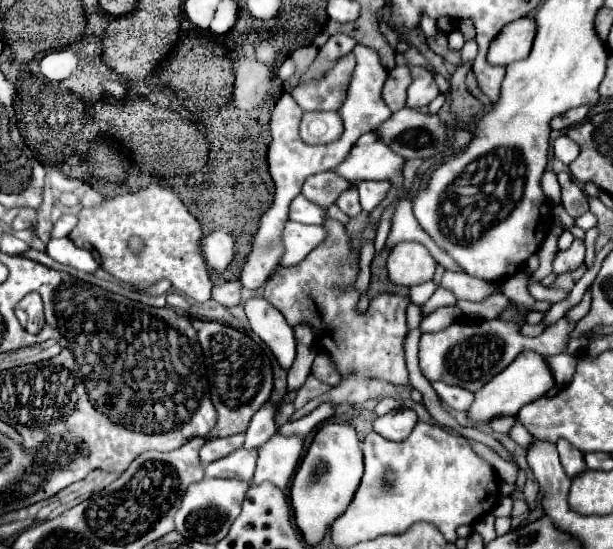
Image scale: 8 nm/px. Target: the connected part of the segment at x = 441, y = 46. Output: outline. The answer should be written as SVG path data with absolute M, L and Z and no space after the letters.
M440 29L440 33L438 33L436 37L426 37L426 43L428 43L428 47L430 47L434 53L442 55L442 57L448 61L450 49L448 49L448 43L446 43L446 33L444 33L442 29Z

